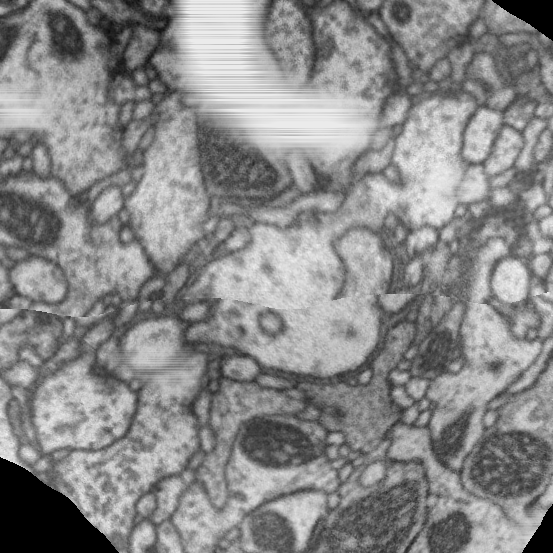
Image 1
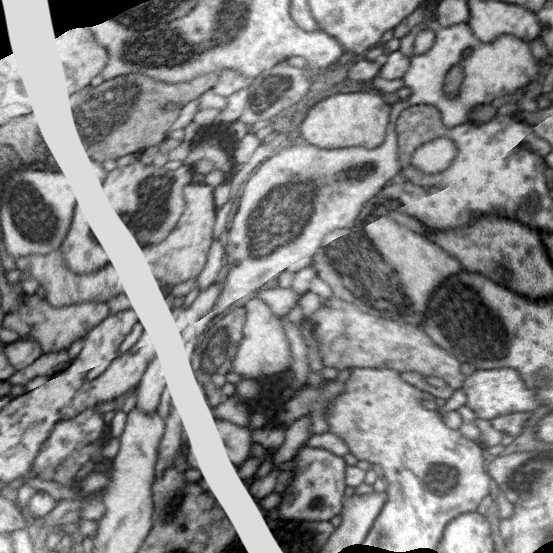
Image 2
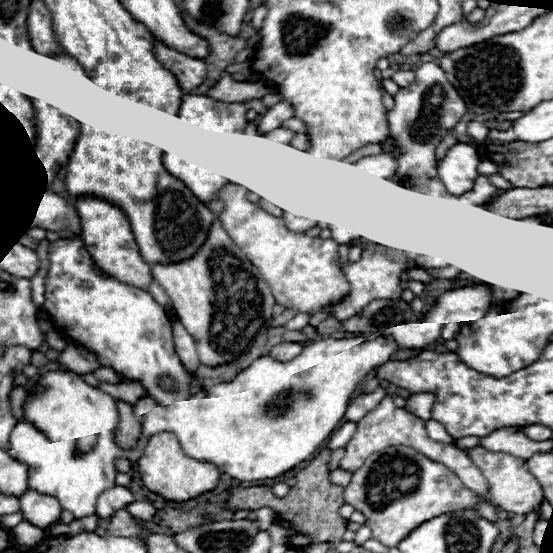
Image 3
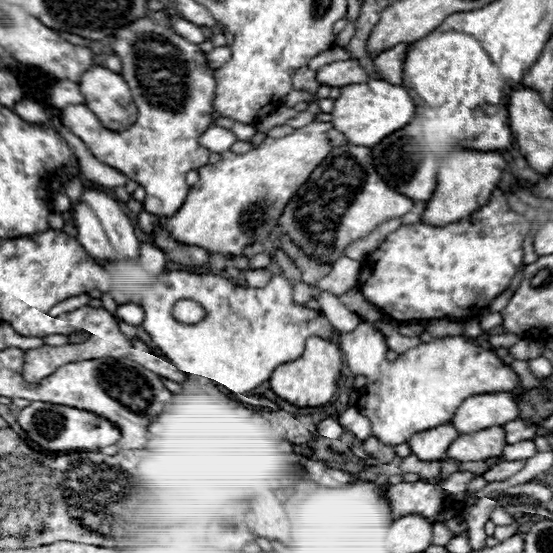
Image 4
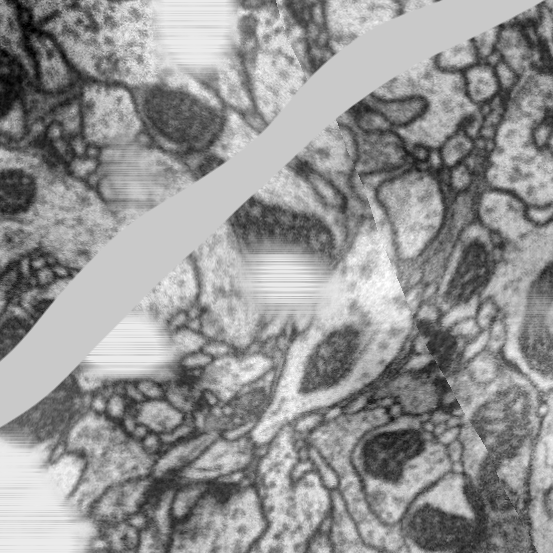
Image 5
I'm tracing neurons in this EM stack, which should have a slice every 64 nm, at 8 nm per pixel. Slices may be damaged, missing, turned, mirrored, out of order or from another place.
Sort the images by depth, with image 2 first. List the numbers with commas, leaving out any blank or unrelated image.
2, 5, 3, 1, 4

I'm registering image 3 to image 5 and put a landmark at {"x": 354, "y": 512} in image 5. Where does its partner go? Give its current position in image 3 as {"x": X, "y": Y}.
{"x": 463, "y": 463}

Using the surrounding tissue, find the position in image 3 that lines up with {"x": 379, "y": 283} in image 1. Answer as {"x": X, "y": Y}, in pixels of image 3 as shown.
{"x": 168, "y": 484}

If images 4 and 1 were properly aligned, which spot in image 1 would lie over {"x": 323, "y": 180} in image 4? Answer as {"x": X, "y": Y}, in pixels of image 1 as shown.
{"x": 211, "y": 136}

